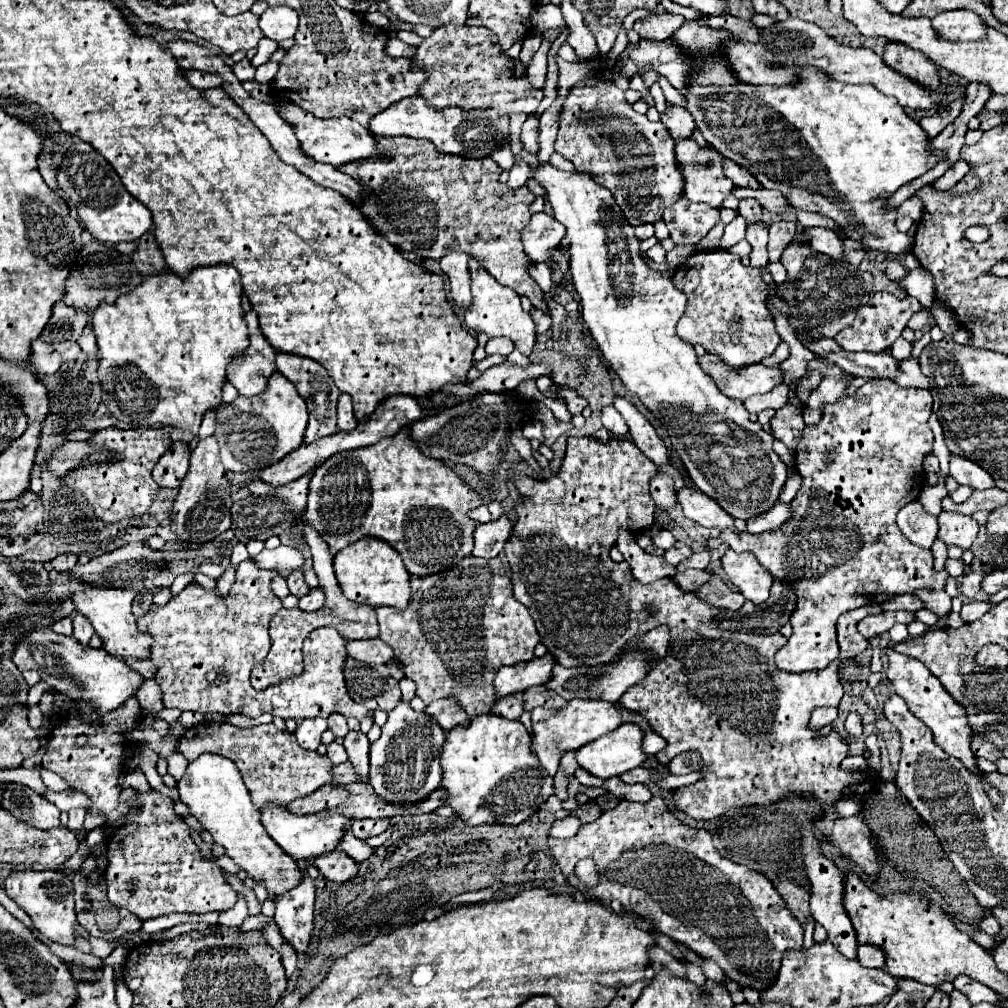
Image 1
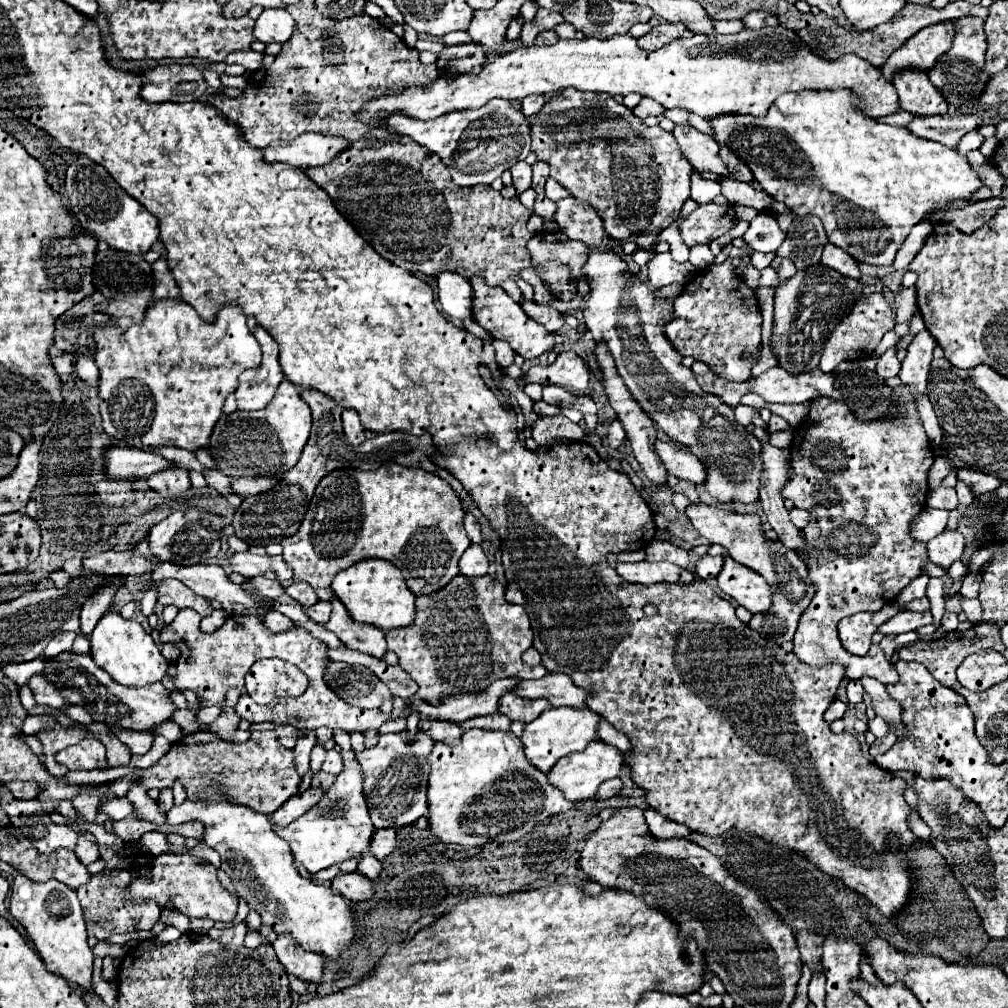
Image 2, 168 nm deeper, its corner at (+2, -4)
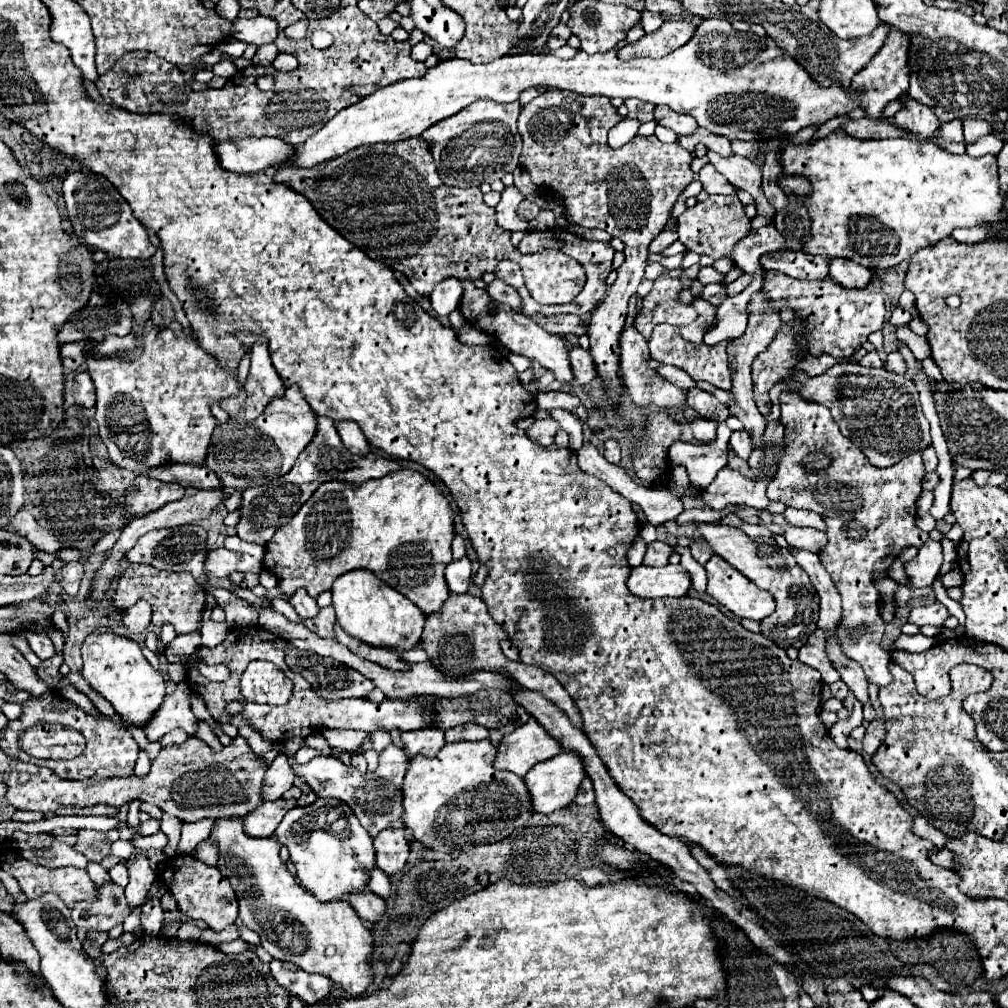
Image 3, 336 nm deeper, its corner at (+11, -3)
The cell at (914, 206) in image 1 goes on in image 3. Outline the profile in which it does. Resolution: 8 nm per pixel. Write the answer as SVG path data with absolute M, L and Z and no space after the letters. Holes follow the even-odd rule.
M965 119L963 121L963 133L965 133L965 143L971 143L987 133L991 133L991 125L987 121L981 121L981 119Z

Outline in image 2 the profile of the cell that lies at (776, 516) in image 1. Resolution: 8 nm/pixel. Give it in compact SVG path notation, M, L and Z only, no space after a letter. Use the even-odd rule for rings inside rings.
M792 508L792 510L790 510L790 518L792 518L792 522L794 522L798 528L806 528L806 524L810 522L810 512Z

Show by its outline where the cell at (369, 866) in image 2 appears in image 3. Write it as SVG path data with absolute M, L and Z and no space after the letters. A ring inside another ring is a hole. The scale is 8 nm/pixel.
M373 867L371 871L369 871L369 883L367 883L367 887L369 887L369 891L373 891L375 895L379 895L379 897L387 897L387 895L391 895L391 883L389 883L389 877L383 873L383 871L379 871L377 867Z

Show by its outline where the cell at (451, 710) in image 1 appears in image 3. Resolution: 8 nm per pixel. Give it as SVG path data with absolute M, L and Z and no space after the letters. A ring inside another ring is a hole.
M425 727L419 731L407 731L401 733L403 739L403 749L407 751L409 757L413 755L425 755L425 757L435 757L443 745L445 745L445 733L443 731L435 731L435 727Z

